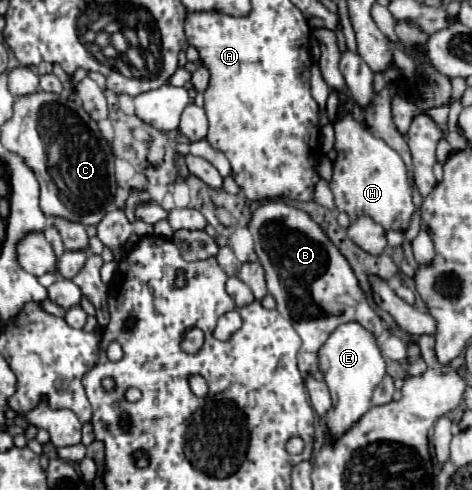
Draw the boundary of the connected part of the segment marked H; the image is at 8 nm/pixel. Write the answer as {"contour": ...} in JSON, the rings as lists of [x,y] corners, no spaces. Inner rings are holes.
{"contour":[[[345,113],[335,121],[335,151],[337,159],[333,163],[333,179],[329,183],[335,195],[335,207],[347,213],[351,221],[365,215],[375,219],[375,223],[387,231],[405,231],[415,205],[403,159],[385,141],[373,137],[351,113]]]}

